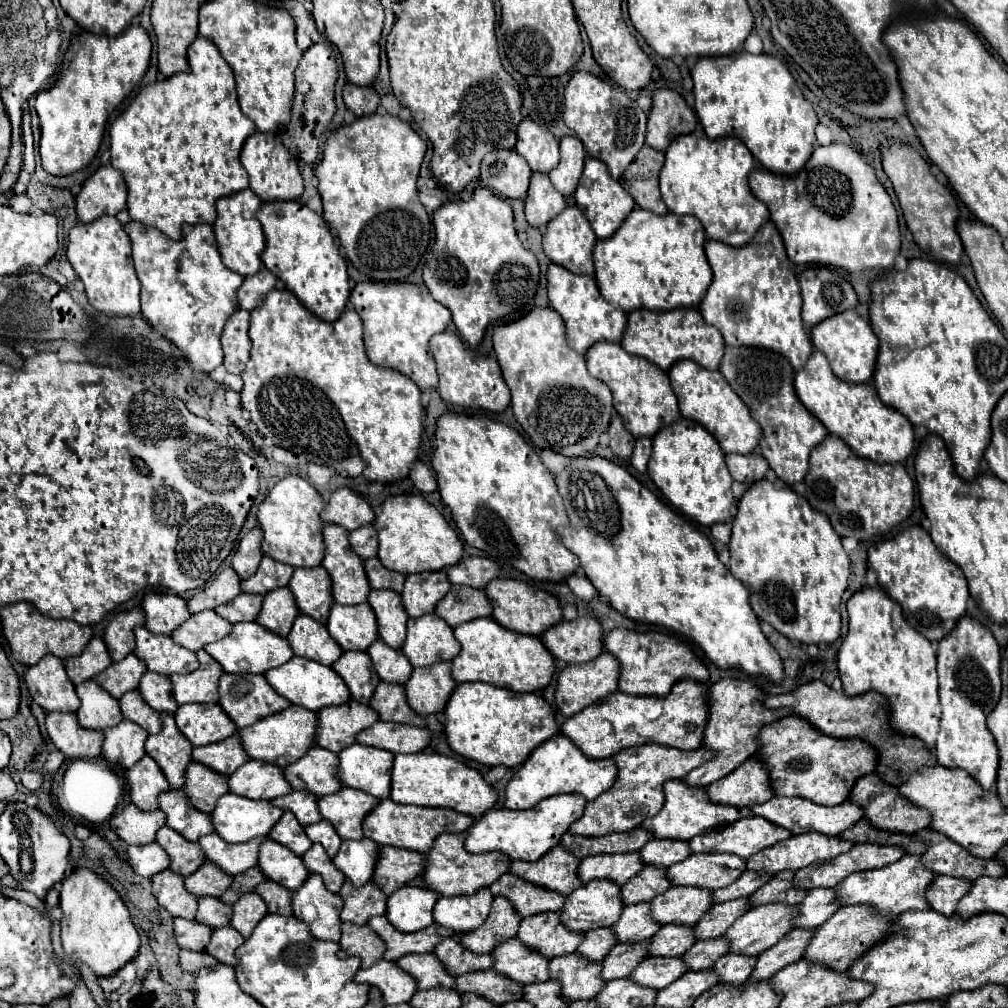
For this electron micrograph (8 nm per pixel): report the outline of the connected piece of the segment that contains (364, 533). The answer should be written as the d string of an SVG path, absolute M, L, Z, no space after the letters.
M367 524L367 526L361 526L353 532L349 532L349 544L361 560L375 558L377 556L377 532L375 532L375 528L371 524Z

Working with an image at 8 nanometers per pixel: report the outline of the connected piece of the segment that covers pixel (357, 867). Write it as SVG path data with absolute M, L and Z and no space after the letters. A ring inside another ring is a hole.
M369 838L363 840L343 840L333 864L343 872L343 876L353 886L363 886L371 880L375 860L377 860L377 844Z

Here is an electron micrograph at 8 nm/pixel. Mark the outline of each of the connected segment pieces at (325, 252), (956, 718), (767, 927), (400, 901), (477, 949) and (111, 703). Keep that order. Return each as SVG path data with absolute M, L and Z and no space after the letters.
M265 202L259 208L257 218L267 240L261 258L265 268L279 276L287 290L293 292L311 314L325 322L335 322L347 306L351 288L347 264L335 246L327 222L299 202Z
M965 616L959 626L939 642L937 672L939 672L939 700L941 700L941 726L935 744L935 756L941 766L963 768L983 788L995 788L997 780L997 744L987 730L987 716L1001 696L1001 658L993 634Z
M767 904L763 908L751 908L725 930L721 938L729 942L731 954L757 956L767 946L775 944L791 928L791 908L785 904Z
M403 886L387 898L387 918L401 932L423 930L433 924L433 906L439 898L437 892L427 888Z
M493 898L491 912L481 928L475 928L467 934L461 934L461 946L475 954L489 954L497 942L505 942L515 936L515 928L519 926L519 916L507 902L507 898Z
M93 680L81 682L77 688L77 696L81 700L81 708L77 710L79 726L87 730L105 730L117 726L123 716L119 710L119 700L103 692Z

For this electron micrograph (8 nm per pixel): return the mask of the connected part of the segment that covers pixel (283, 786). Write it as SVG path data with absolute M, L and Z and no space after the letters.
M257 760L245 762L227 778L227 782L229 792L251 800L273 800L291 792L291 786L283 778L283 770L279 766Z

